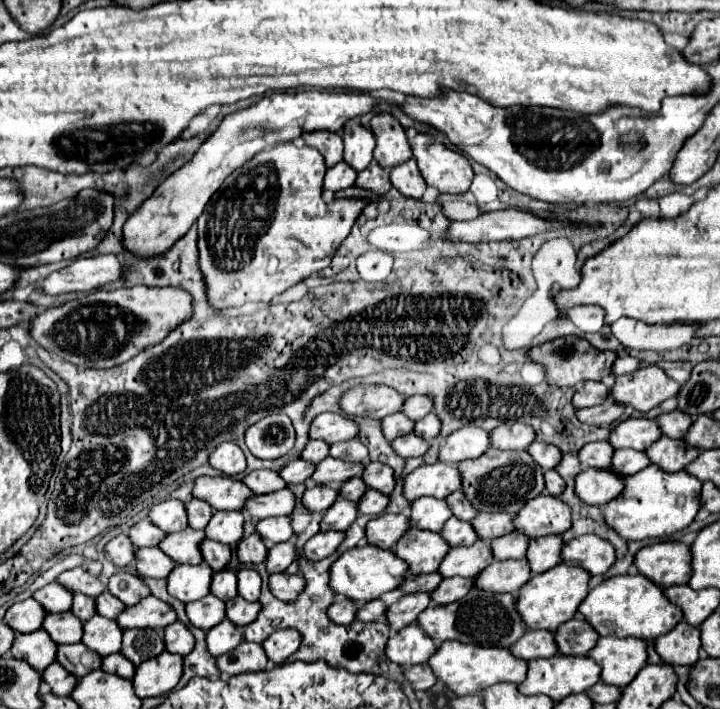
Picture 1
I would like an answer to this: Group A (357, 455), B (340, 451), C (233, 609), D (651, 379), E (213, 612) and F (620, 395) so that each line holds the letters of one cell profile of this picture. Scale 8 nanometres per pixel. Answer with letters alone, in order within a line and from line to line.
A B
C
D F
E

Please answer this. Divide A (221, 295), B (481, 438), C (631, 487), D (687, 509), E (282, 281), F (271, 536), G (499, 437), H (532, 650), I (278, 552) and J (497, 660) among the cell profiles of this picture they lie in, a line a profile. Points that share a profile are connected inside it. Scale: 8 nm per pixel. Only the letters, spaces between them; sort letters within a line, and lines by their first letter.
A E
B
C D
F
G
H
I
J

